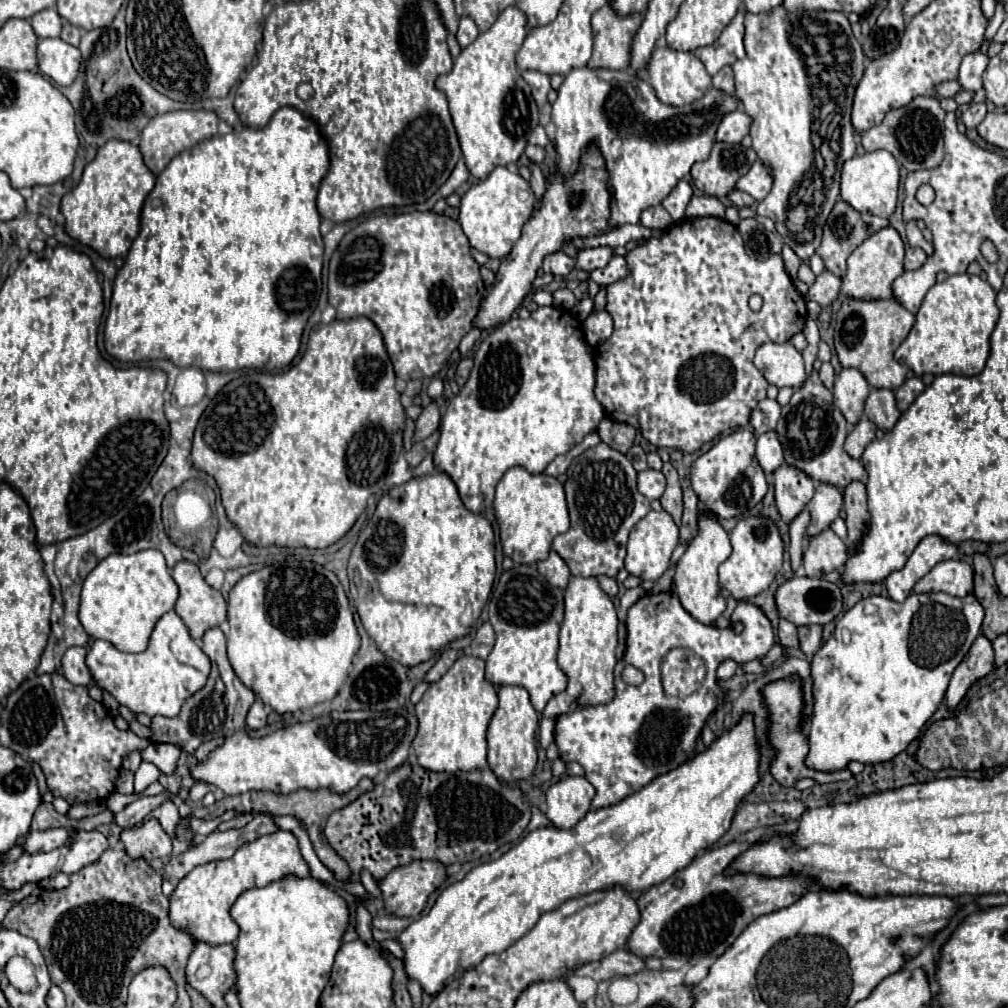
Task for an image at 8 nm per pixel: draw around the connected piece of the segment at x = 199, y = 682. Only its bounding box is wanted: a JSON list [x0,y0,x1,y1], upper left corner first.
[87,610,211,716]

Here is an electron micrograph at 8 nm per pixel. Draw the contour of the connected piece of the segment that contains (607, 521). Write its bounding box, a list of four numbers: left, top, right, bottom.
[553,442,651,578]

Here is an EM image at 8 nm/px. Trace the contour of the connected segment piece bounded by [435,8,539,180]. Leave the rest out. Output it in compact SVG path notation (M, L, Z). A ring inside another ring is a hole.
M503 10L487 32L479 34L473 44L461 50L453 62L453 70L435 82L435 88L447 96L465 166L469 174L479 180L485 180L497 166L517 162L529 142L531 130L539 124L531 88L515 66L515 54L527 36L525 22L521 10Z

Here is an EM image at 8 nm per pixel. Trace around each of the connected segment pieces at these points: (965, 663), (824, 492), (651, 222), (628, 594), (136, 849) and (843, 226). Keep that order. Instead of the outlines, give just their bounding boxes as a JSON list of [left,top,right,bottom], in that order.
[[947,634,993,710],[805,484,843,540],[641,206,675,230],[617,586,646,623],[121,818,173,860],[817,200,889,276]]

